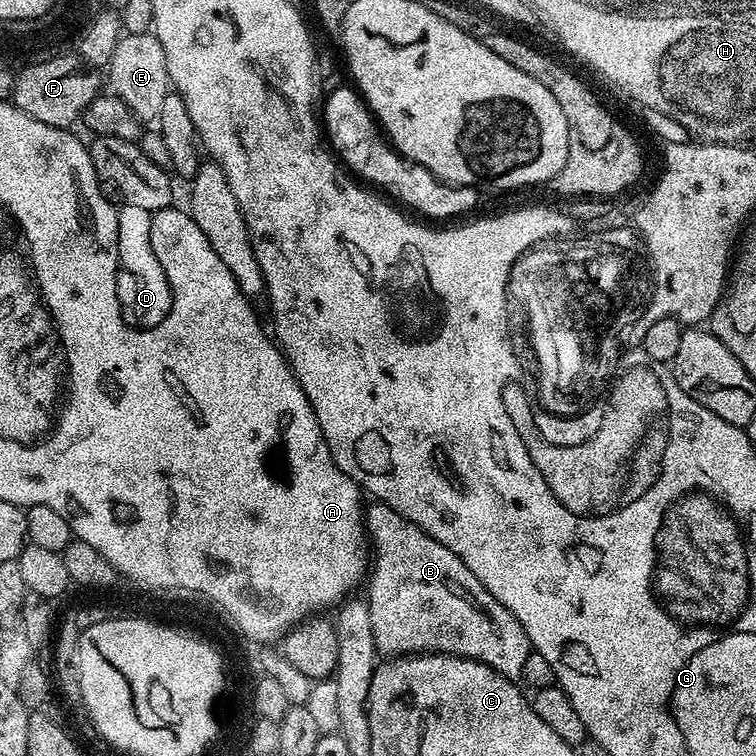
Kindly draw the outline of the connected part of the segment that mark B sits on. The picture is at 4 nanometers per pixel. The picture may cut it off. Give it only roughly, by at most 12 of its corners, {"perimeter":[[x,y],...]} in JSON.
{"perimeter":[[379,502],[377,653],[465,656],[519,681],[522,622],[454,550]]}

